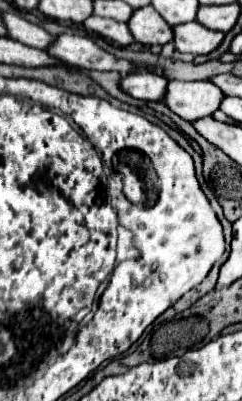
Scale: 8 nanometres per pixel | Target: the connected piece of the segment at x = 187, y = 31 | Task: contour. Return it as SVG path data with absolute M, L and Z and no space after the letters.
M197 21L175 25L173 29L175 29L175 39L173 39L175 47L187 47L187 49L179 49L179 51L193 53L193 55L207 55L207 53L215 51L225 37L221 31L211 31Z

